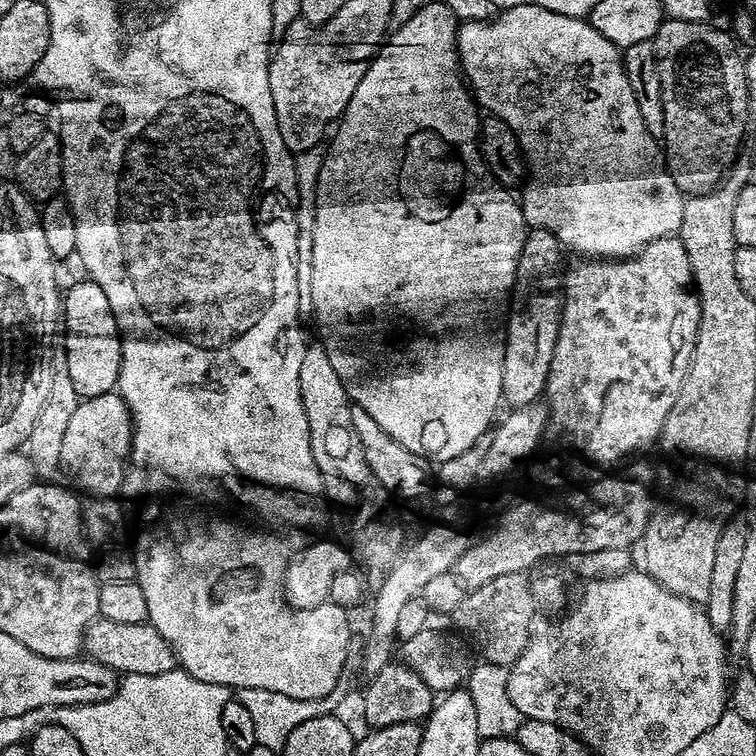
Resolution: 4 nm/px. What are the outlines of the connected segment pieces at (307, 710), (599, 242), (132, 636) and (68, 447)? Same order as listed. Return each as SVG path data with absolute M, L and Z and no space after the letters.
M354 662L346 663L342 666L340 680L334 684L330 693L314 699L289 698L286 694L275 693L272 690L260 690L258 687L246 687L237 689L236 698L242 702L246 710L253 715L254 734L257 744L269 746L277 752L283 751L285 742L291 731L302 722L310 721L312 718L333 715L339 703L347 695L360 690L360 683L357 679L358 666Z
M526 2L522 6L503 9L503 11L501 11L499 15L493 17L492 20L461 23L456 34L456 54L460 62L460 71L477 105L479 105L485 113L497 116L499 120L506 122L506 126L510 126L510 130L516 136L516 141L520 144L521 152L524 153L527 167L530 169L530 175L523 185L522 191L524 191L524 193L519 193L518 199L520 202L520 209L524 215L525 225L527 225L529 229L541 228L542 230L550 230L550 234L554 234L554 238L558 238L558 242L567 249L567 251L569 248L570 251L576 252L572 254L579 254L584 258L623 258L626 256L635 256L637 252L641 252L650 242L654 242L663 236L675 236L679 233L680 227L682 226L682 214L684 213L685 193L681 192L680 187L674 182L674 178L671 172L669 172L668 165L662 155L661 145L646 130L646 122L642 118L642 110L638 110L638 98L632 89L632 83L628 77L628 69L624 66L624 58L621 49L617 48L613 40L606 38L603 32L594 30L594 26L588 23L587 19L578 16L567 16L566 14L554 14L554 10L546 10L542 6L530 6Z
M97 618L84 631L83 651L87 659L97 660L102 666L113 668L117 674L124 676L134 674L157 676L173 671L177 667L176 655L170 642L166 642L162 634L158 634L155 626L149 623L119 623Z
M115 391L96 395L88 400L83 399L77 410L74 410L69 425L66 426L64 439L61 445L60 467L63 475L67 475L70 481L81 493L93 499L111 499L122 486L126 458L131 455L132 447L132 416L128 407Z

